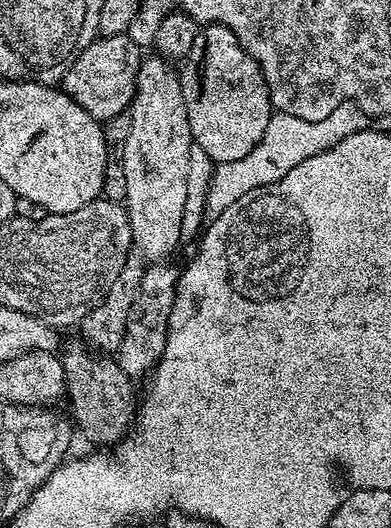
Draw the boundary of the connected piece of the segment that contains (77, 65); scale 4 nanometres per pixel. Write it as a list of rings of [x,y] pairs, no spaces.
[[[126,34],[97,38],[74,58],[64,75],[62,90],[95,120],[107,122],[115,116],[123,117],[135,93],[141,59],[142,49]]]

